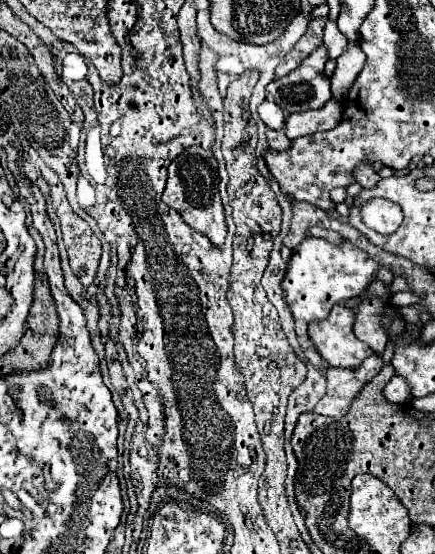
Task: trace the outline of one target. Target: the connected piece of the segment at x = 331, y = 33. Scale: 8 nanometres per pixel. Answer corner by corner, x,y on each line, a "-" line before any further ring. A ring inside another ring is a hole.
328,20
326,23
323,44
327,49
328,59
337,59
347,48
348,40
339,31
336,21

